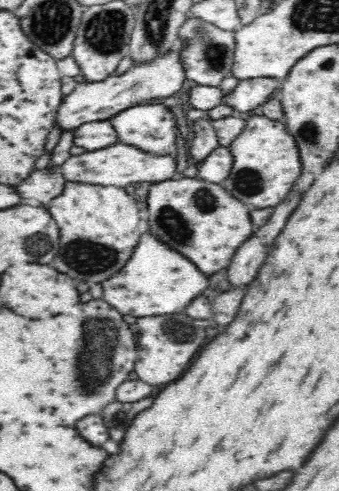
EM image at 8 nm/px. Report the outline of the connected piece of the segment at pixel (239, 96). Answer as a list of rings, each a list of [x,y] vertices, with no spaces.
[[[251,78],[241,80],[227,93],[224,93],[222,104],[234,112],[252,112],[260,104],[275,97],[279,82],[274,78]]]

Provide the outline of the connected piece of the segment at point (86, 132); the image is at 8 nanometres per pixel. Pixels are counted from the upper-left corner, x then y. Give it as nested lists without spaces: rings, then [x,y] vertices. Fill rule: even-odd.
[[[110,119],[87,122],[75,132],[77,134],[74,135],[74,145],[90,152],[108,148],[108,146],[118,143],[119,140],[117,131],[113,128]]]

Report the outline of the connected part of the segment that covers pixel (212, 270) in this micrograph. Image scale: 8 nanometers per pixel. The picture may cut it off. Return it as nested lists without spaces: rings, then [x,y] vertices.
[[[183,177],[154,183],[148,194],[148,229],[170,242],[170,247],[176,246],[178,251],[182,250],[180,253],[194,258],[194,263],[204,274],[216,274],[228,268],[238,246],[242,246],[254,234],[251,207],[246,208],[219,184]]]

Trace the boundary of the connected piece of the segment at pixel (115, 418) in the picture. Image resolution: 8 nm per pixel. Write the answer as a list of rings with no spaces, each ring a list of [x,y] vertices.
[[[144,398],[136,404],[120,404],[116,402],[114,406],[108,406],[104,410],[106,414],[106,426],[110,426],[110,436],[114,442],[122,442],[124,434],[126,434],[126,428],[130,428],[130,422],[134,420],[134,416],[140,414],[140,410],[146,410],[150,404],[154,402],[154,398]]]

